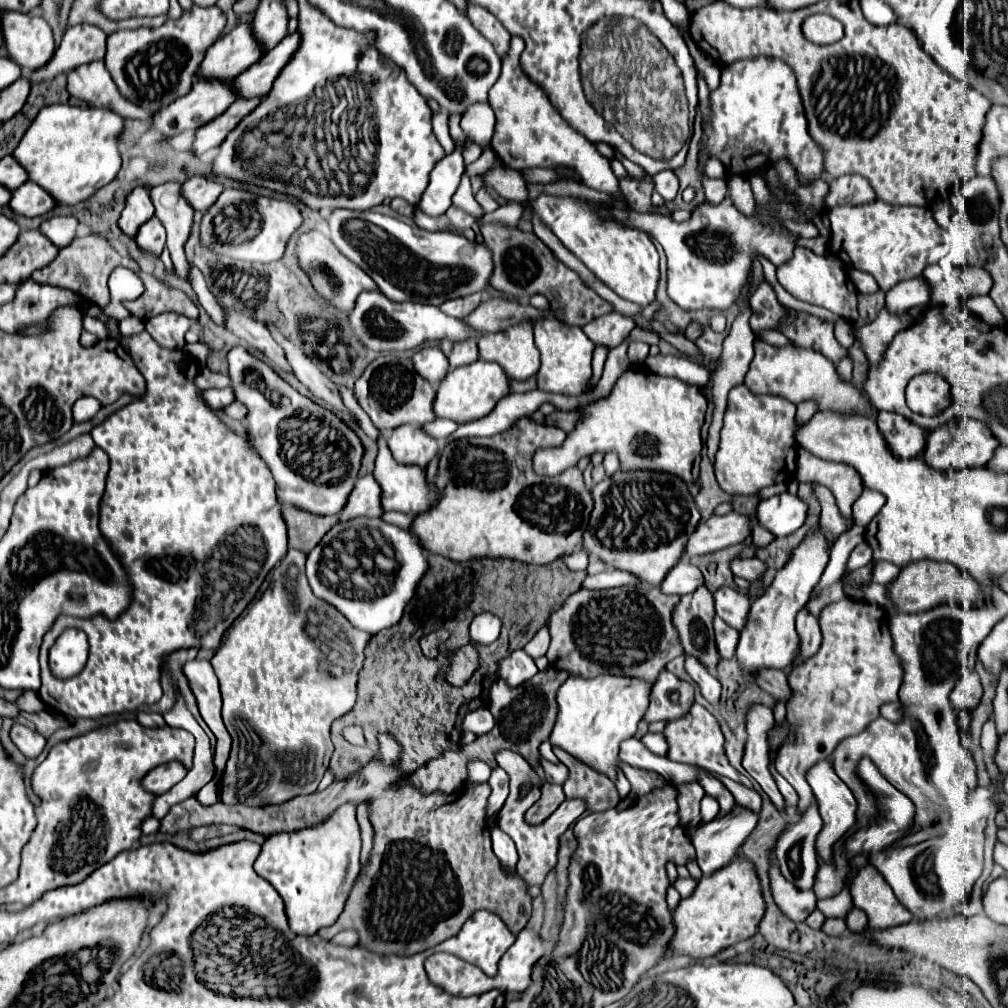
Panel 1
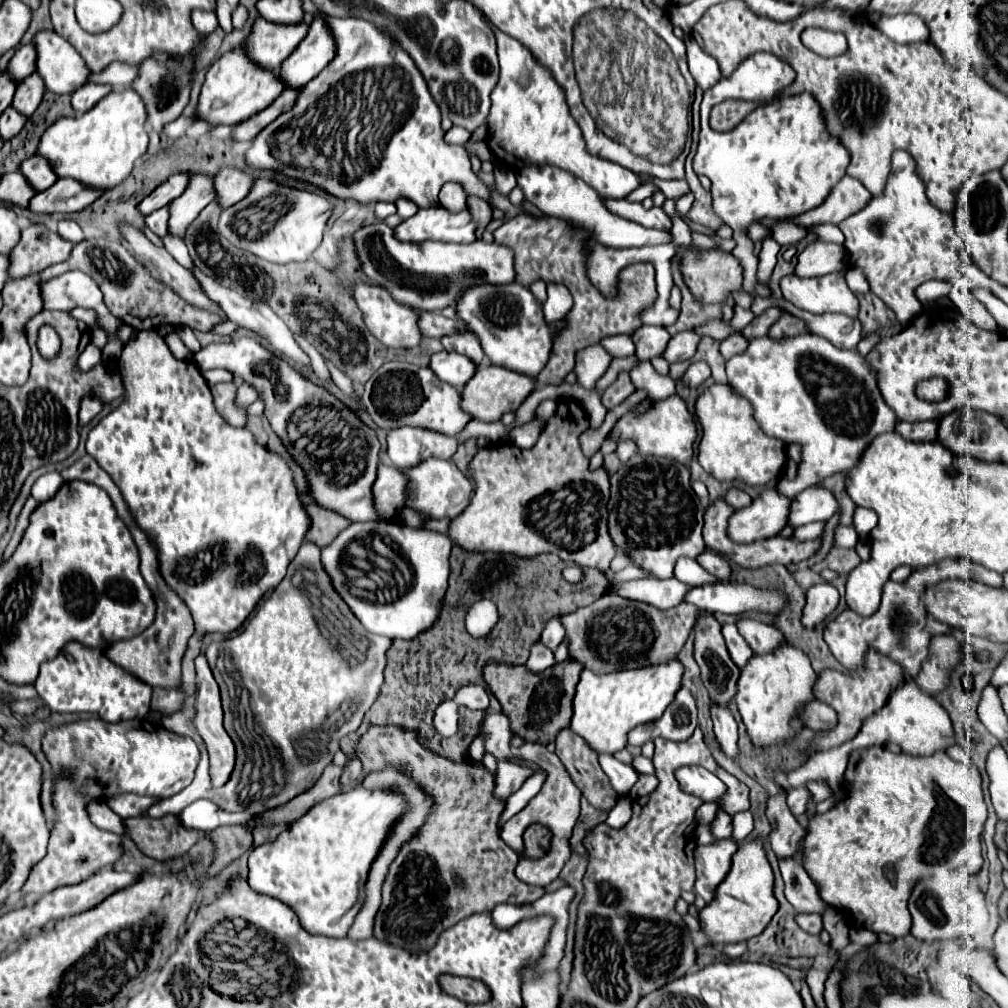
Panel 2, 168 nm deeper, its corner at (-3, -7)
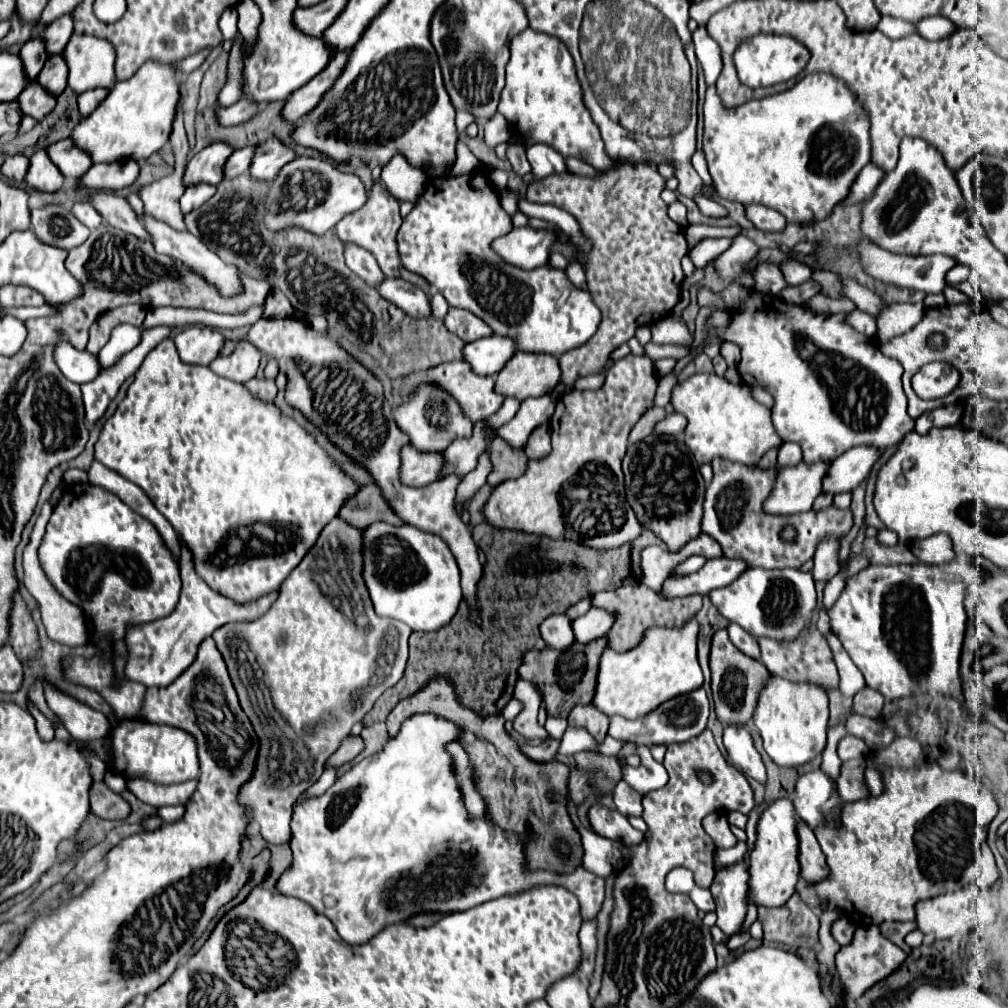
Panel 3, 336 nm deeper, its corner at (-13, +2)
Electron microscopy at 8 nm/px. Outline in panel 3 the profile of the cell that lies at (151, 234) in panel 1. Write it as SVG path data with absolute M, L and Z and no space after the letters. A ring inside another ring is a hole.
M202 182L202 184L194 184L194 186L188 186L186 192L184 192L184 196L180 198L182 212L186 214L186 212L190 212L190 210L200 208L206 200L210 200L210 198L214 196L214 192L216 192L216 188L214 188L212 184L206 184L206 182Z

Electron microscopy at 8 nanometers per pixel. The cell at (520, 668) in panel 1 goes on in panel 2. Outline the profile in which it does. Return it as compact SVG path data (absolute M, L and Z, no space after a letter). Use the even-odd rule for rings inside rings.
M534 643L524 667L528 671L544 671L546 667L552 667L552 665L554 665L554 653L548 647L544 647L542 643Z

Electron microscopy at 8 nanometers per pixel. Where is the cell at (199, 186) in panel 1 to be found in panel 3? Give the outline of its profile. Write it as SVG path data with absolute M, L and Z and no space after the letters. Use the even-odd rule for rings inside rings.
M270 138L268 142L256 148L256 154L250 166L250 174L256 180L272 182L276 174L282 170L282 166L292 162L294 158L296 158L296 152L292 148L284 146L280 138Z

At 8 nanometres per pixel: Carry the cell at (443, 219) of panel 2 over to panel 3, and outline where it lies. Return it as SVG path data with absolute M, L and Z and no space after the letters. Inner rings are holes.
M480 166L462 176L430 178L414 210L402 220L398 230L400 262L406 270L422 276L430 286L434 286L450 306L470 310L482 318L494 334L514 338L518 350L522 352L562 356L574 346L588 342L596 334L602 318L590 294L576 288L564 270L556 270L548 264L534 270L522 270L504 262L504 258L492 250L492 240L508 234L508 230L512 230L512 216L500 206L500 194L496 186L486 180L486 174L480 172Z

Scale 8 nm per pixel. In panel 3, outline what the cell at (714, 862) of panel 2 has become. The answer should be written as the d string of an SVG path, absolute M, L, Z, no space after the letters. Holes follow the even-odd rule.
M738 862L724 870L718 870L710 892L716 900L716 926L726 934L734 936L742 930L748 904L748 872L746 862Z

